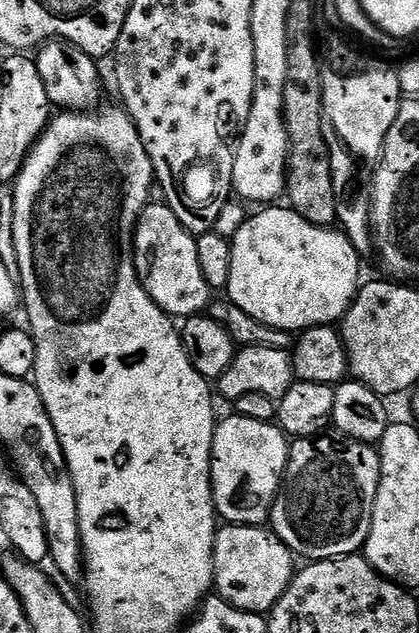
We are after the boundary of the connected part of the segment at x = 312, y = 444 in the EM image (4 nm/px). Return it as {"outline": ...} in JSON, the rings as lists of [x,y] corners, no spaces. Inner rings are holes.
{"outline":[[[331,433],[314,435],[311,439],[294,440],[287,453],[283,483],[275,495],[275,504],[271,506],[270,530],[292,553],[299,557],[304,555],[304,560],[307,561],[358,555],[367,544],[380,481],[379,453],[370,443],[336,437]]]}

